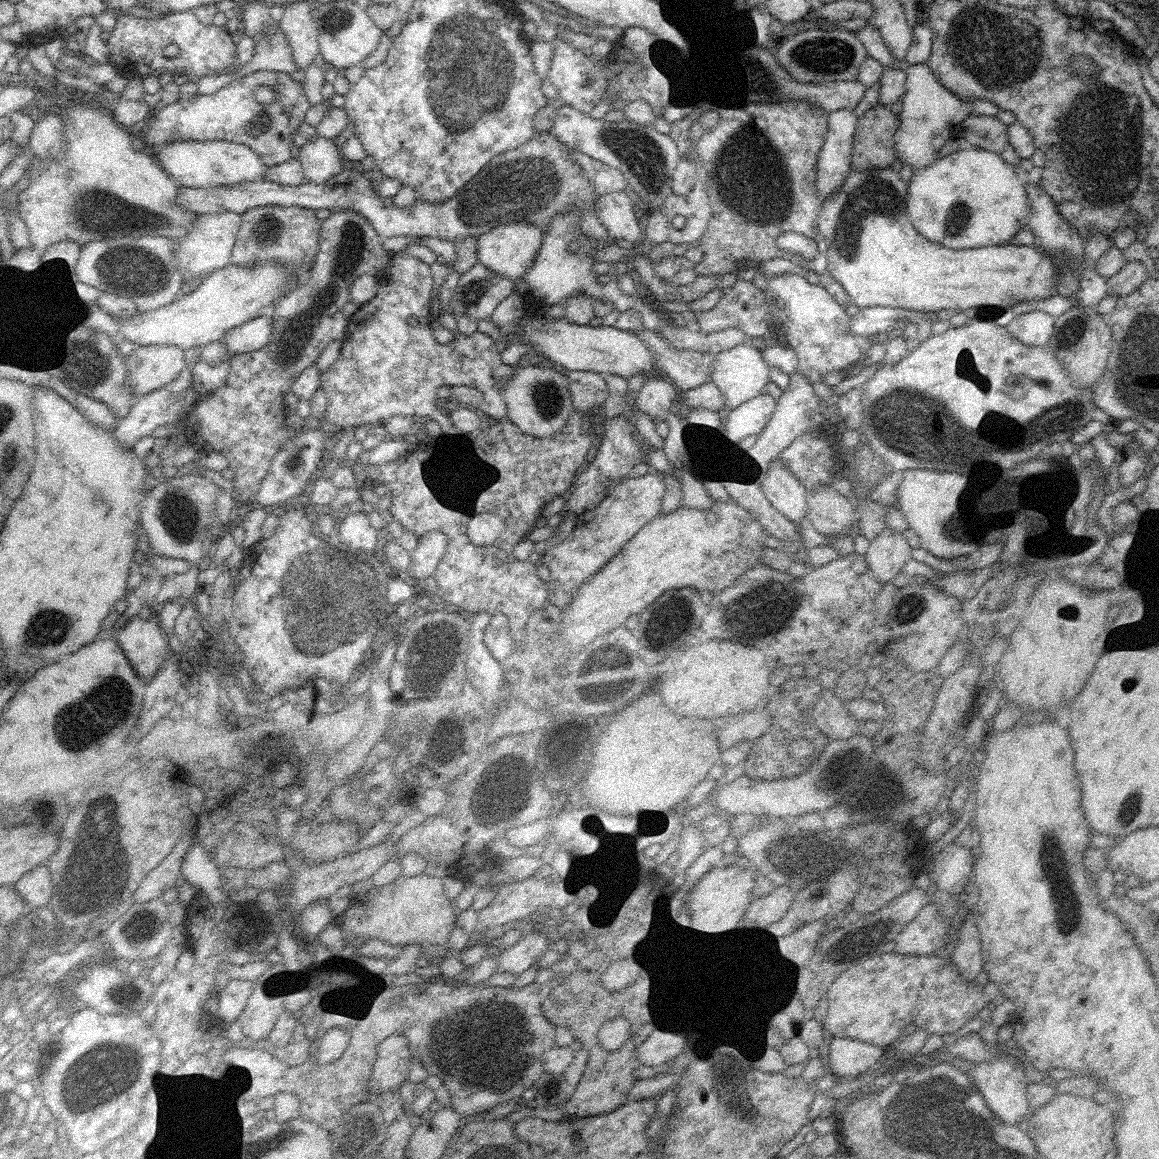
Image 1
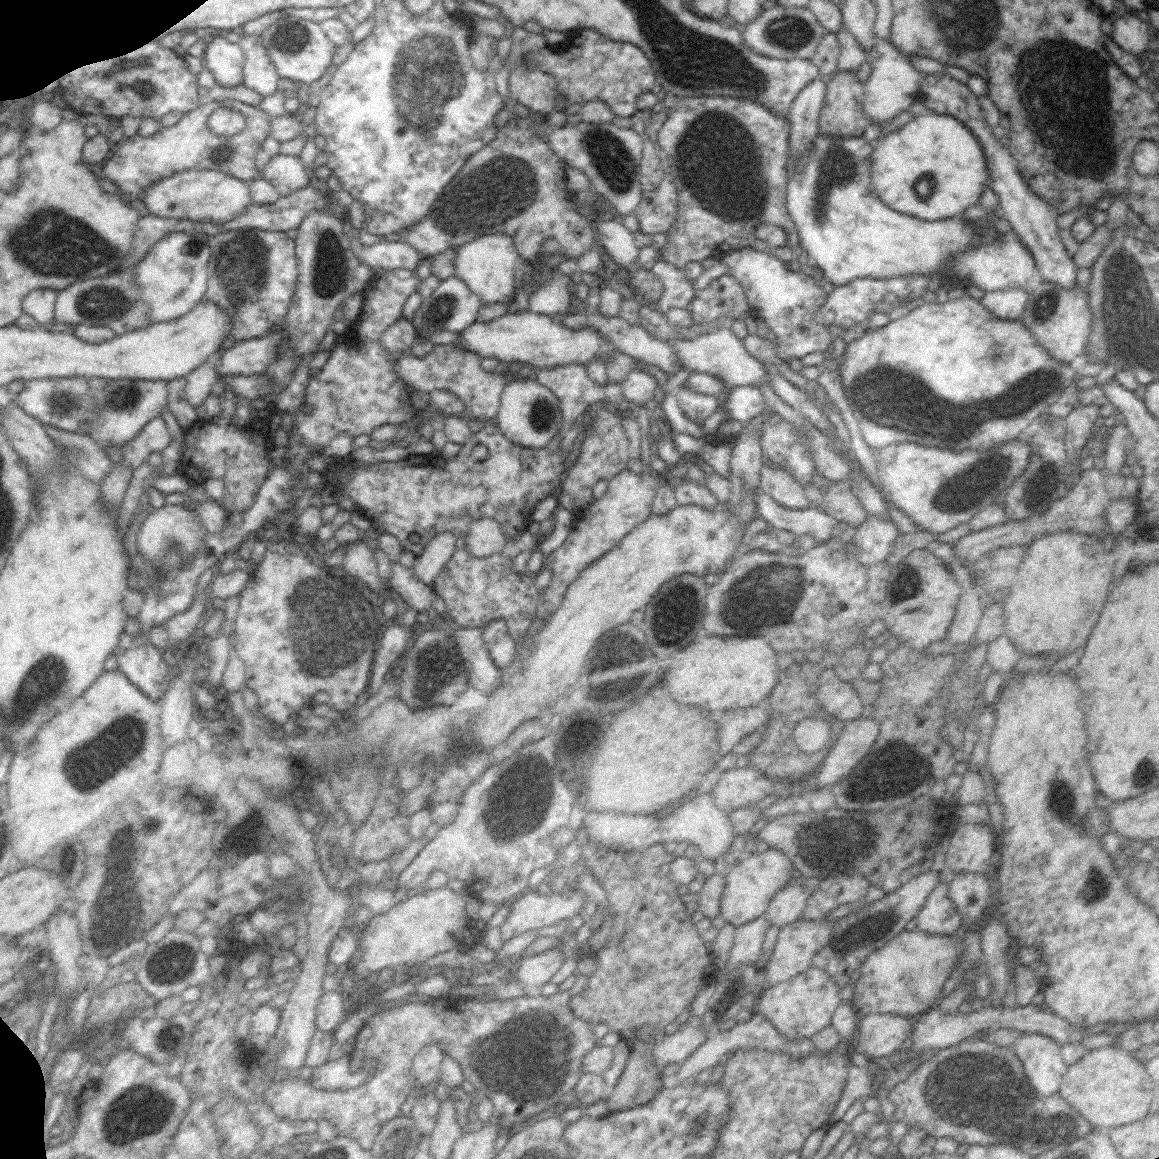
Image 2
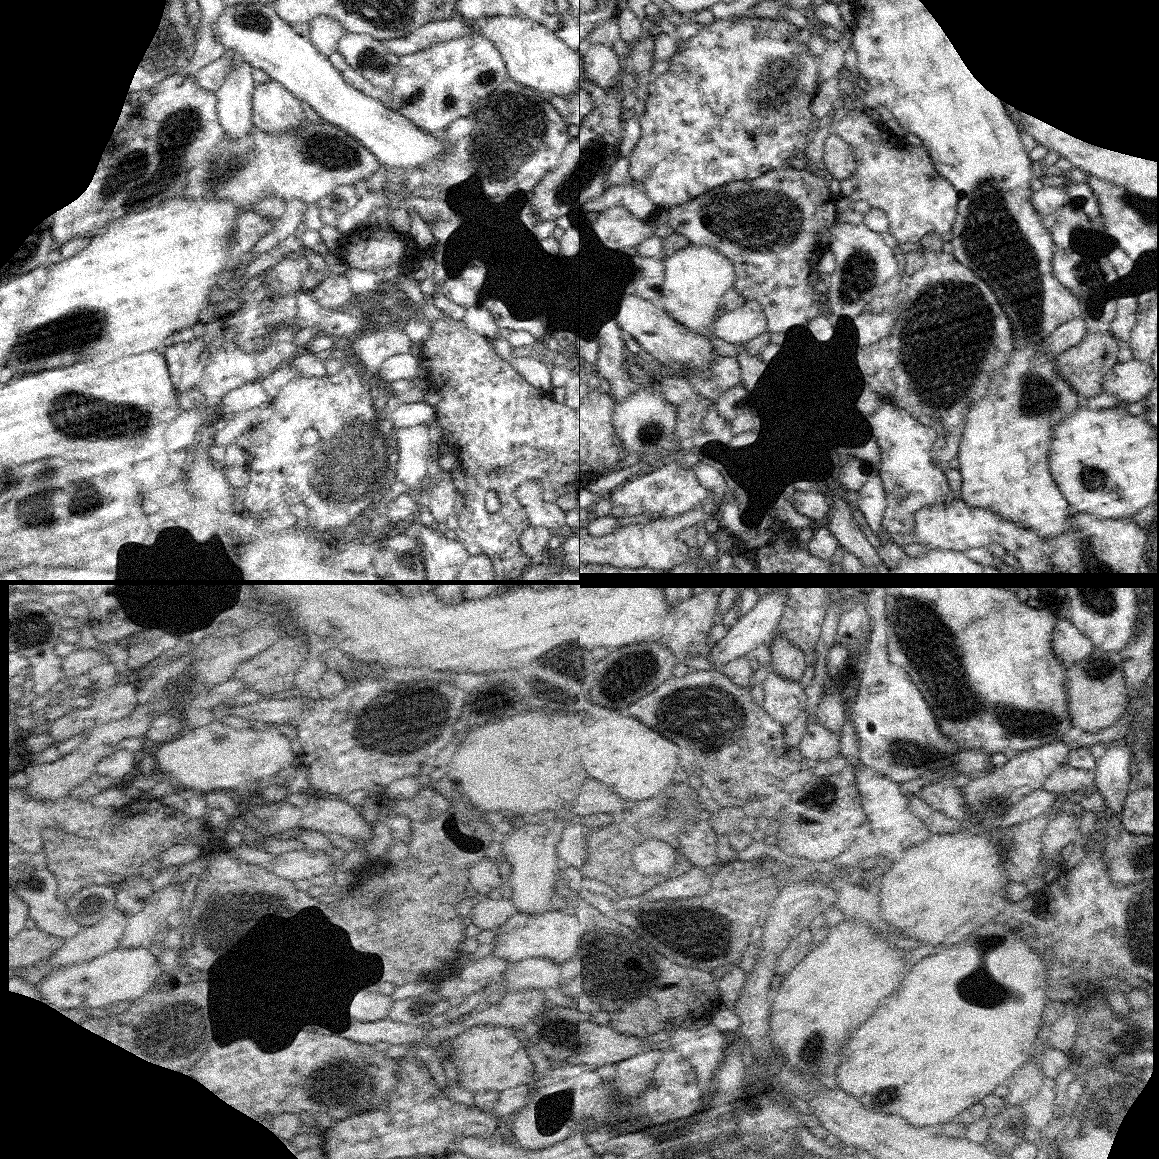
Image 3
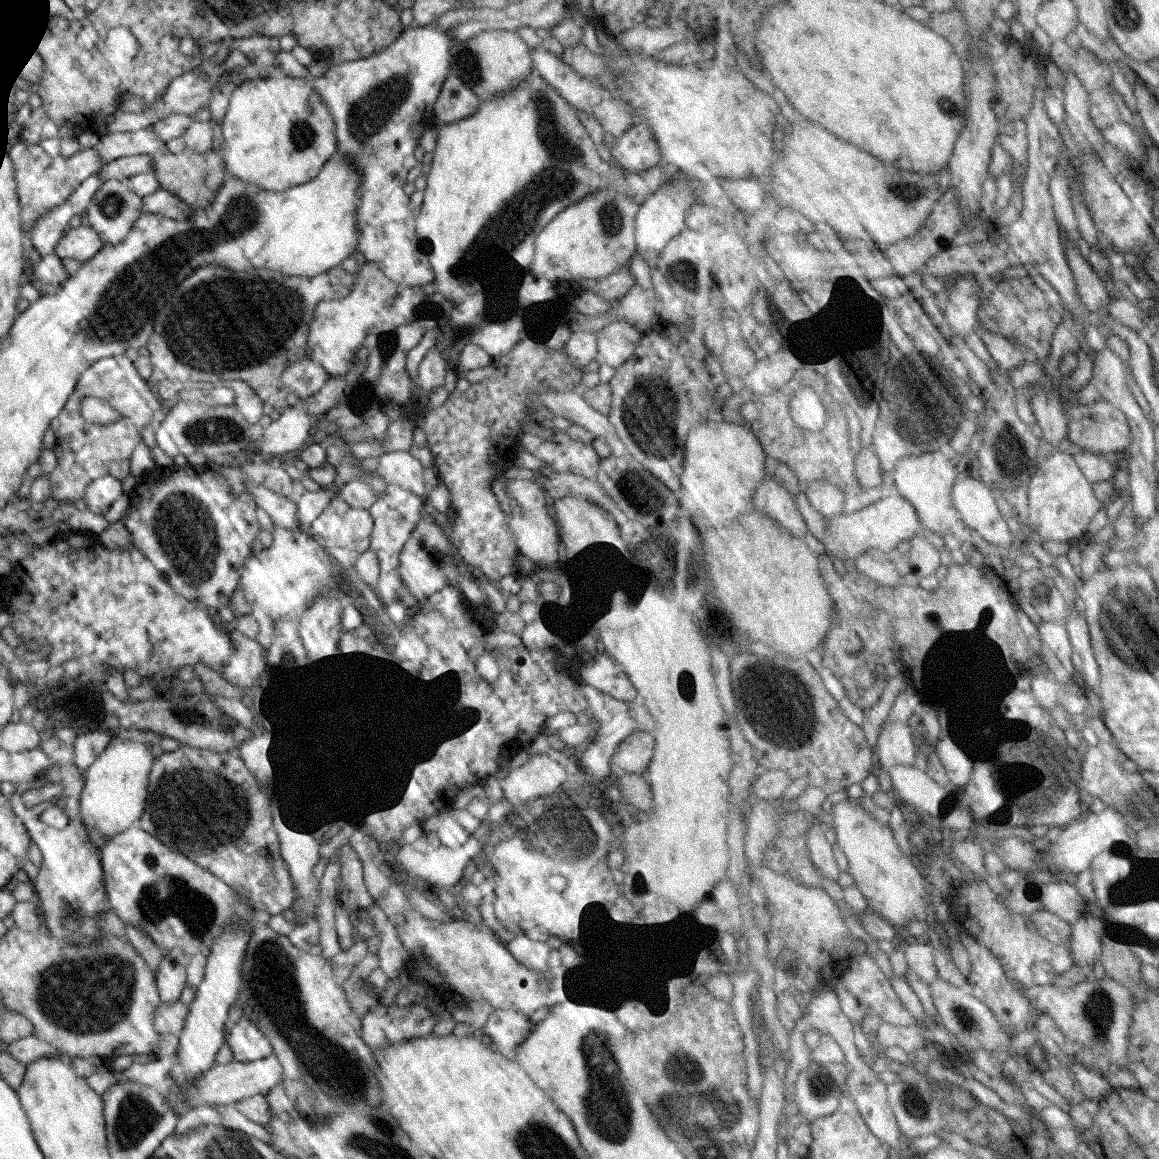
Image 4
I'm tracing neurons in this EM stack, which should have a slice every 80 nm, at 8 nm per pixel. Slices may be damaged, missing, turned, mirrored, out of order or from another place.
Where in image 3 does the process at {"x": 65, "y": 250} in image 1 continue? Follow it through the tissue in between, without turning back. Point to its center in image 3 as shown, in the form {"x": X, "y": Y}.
{"x": 326, "y": 31}

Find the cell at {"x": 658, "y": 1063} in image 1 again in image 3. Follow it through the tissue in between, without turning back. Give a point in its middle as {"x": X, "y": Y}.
{"x": 360, "y": 1007}

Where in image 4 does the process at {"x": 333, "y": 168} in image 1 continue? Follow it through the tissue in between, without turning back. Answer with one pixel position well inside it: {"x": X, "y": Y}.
{"x": 85, "y": 746}

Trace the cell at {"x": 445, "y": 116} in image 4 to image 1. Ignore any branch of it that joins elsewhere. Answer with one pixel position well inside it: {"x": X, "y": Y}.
{"x": 1035, "y": 327}

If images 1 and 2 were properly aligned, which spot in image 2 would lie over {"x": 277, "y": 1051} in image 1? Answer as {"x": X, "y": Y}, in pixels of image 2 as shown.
{"x": 313, "y": 1072}

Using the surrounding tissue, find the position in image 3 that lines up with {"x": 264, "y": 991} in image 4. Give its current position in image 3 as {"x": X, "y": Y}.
{"x": 308, "y": 136}

